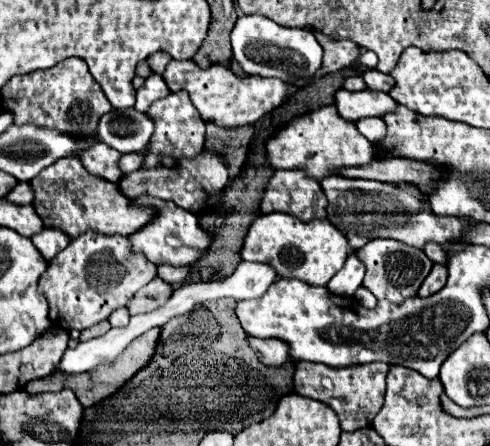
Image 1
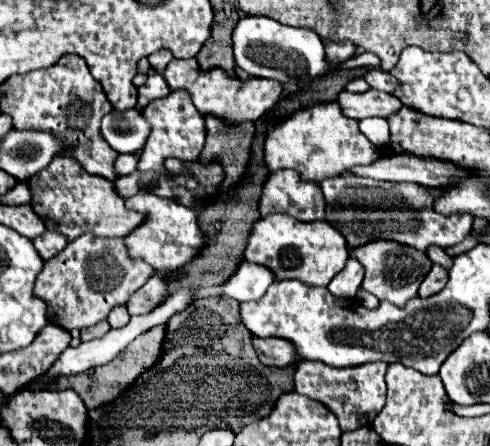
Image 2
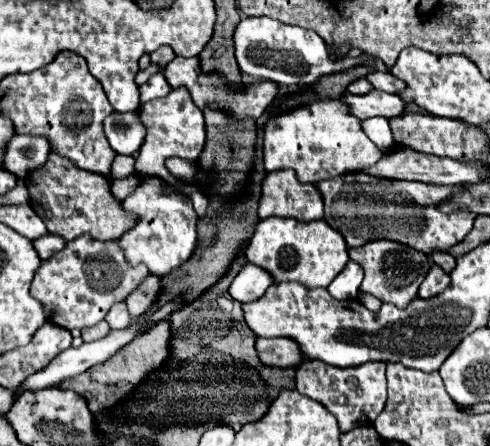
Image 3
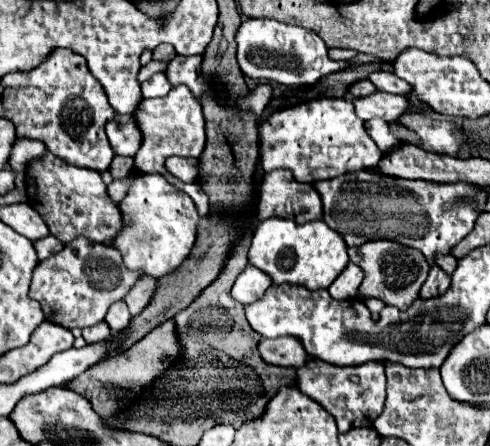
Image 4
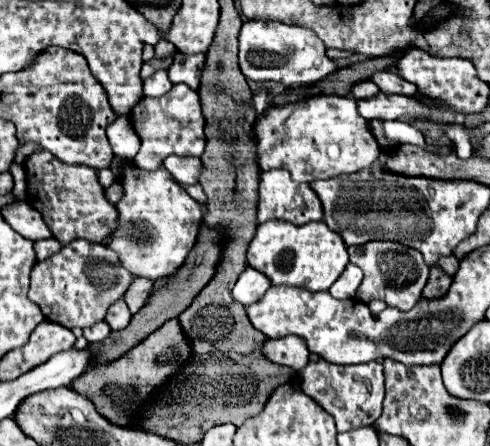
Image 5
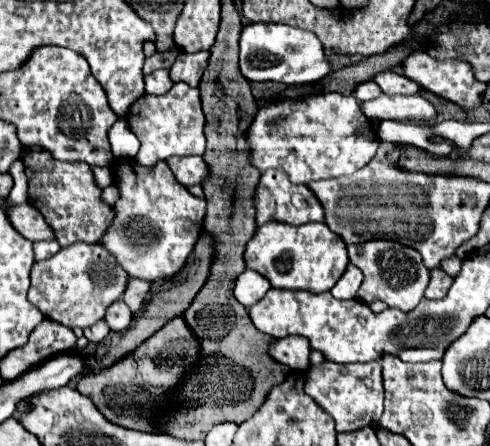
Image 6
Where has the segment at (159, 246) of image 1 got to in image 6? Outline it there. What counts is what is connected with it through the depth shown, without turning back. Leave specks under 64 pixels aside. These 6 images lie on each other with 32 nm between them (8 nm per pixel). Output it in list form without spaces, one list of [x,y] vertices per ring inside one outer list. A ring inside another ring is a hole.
[[[114,158],[110,170],[120,198],[112,208],[114,220],[100,238],[102,248],[116,258],[130,278],[154,282],[176,276],[176,272],[184,268],[184,260],[188,260],[196,240],[200,238],[206,200],[190,194],[188,188],[174,178],[164,160],[156,162],[152,168],[144,168],[142,164],[136,164],[134,158]]]

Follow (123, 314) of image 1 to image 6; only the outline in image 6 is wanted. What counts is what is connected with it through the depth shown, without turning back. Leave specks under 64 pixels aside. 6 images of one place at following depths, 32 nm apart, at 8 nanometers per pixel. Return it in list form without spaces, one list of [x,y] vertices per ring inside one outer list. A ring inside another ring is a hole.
[[[116,300],[114,304],[110,304],[110,306],[106,308],[104,320],[106,320],[106,324],[110,326],[110,330],[118,332],[118,330],[128,328],[128,324],[130,324],[130,320],[132,320],[132,312],[130,312],[130,308],[128,308],[122,300]]]

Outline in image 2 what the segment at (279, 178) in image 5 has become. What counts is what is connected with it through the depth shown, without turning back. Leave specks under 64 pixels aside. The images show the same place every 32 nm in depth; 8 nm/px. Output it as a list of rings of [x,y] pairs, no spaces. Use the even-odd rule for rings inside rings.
[[[276,170],[268,176],[260,198],[260,216],[286,214],[300,222],[324,218],[324,196],[316,182],[304,182],[294,170]]]

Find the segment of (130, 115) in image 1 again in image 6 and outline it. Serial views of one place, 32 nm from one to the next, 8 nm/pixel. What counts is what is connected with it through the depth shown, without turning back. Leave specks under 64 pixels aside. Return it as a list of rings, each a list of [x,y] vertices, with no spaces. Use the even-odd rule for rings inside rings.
[[[120,118],[108,132],[110,144],[112,148],[116,148],[116,158],[134,158],[138,154],[138,138],[134,136],[134,132],[128,128],[128,122],[124,118]]]

